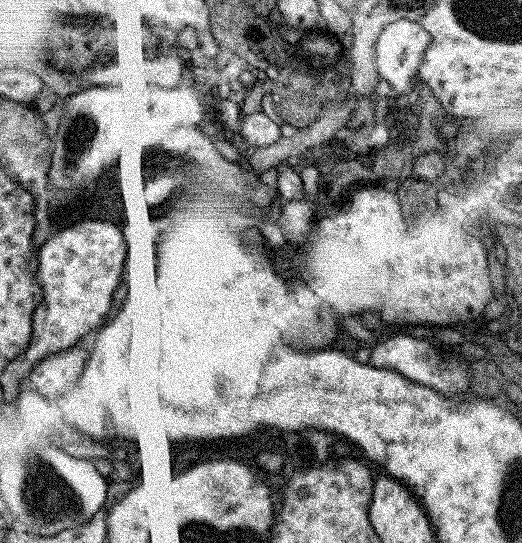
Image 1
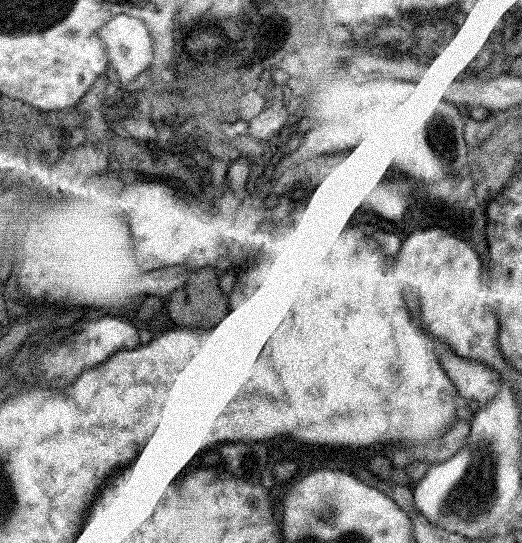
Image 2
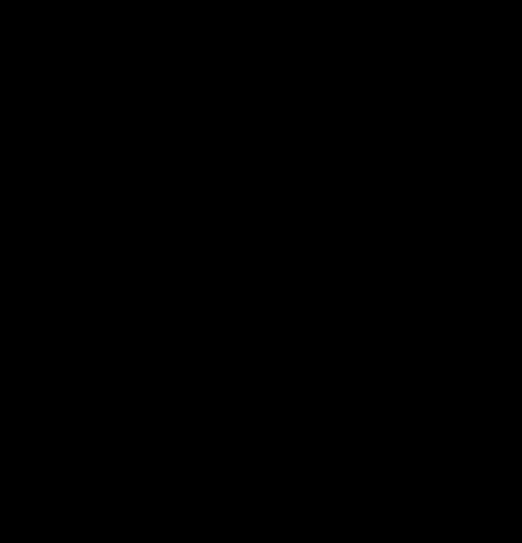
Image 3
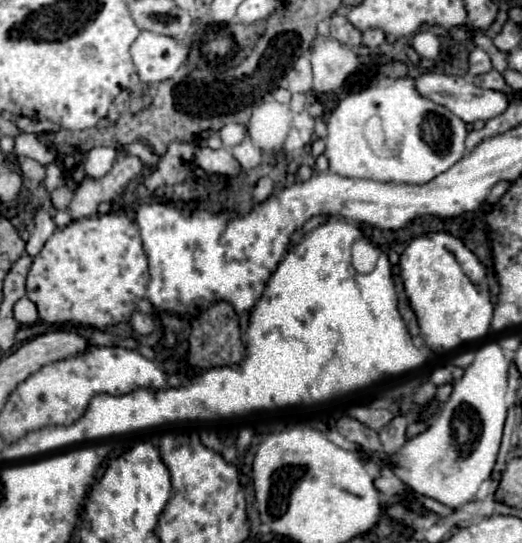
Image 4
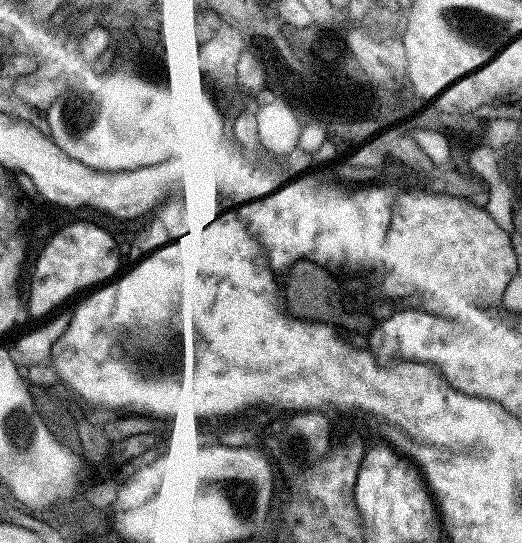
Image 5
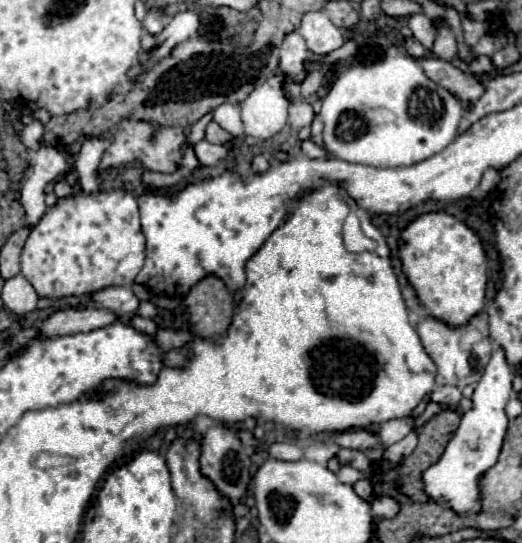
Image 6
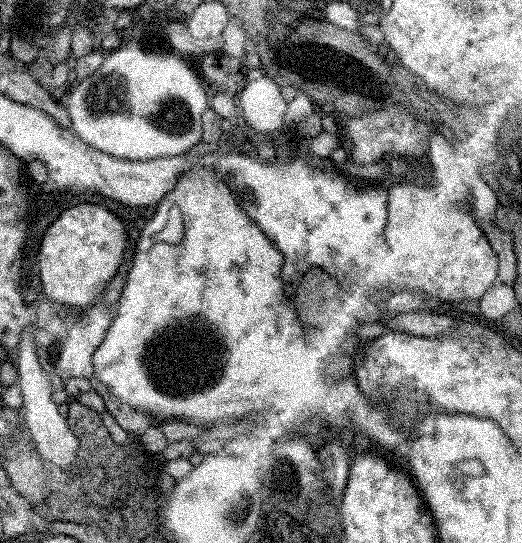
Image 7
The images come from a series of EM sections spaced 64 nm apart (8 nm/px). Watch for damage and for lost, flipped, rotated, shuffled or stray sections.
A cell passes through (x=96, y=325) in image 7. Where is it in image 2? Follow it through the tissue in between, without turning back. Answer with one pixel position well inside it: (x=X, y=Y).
(x=476, y=382)

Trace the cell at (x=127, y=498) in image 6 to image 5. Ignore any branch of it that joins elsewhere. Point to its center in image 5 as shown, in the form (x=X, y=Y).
(x=396, y=510)

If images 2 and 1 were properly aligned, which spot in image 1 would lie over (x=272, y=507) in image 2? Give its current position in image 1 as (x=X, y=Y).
(x=284, y=497)

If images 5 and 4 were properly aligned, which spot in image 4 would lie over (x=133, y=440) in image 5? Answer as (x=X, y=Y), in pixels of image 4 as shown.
(x=355, y=424)

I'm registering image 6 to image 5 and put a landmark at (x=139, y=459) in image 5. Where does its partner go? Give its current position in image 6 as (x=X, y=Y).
(x=355, y=474)

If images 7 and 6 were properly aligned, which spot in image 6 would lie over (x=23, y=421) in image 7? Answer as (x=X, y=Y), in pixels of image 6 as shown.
(x=503, y=428)

